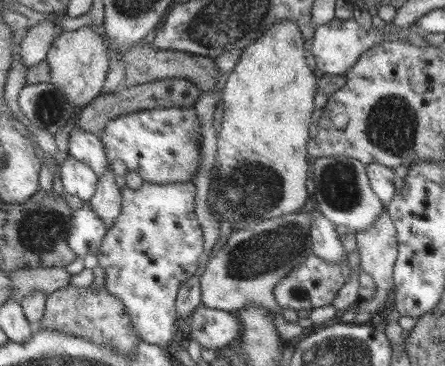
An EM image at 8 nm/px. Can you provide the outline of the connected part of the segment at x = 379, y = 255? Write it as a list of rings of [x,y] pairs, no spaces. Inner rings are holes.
[[[381,211],[364,229],[354,233],[356,250],[358,251],[360,270],[371,276],[375,284],[375,293],[371,300],[365,300],[361,308],[368,313],[379,313],[384,307],[387,294],[394,288],[392,281],[392,268],[397,254],[397,241],[395,227],[387,211]]]

